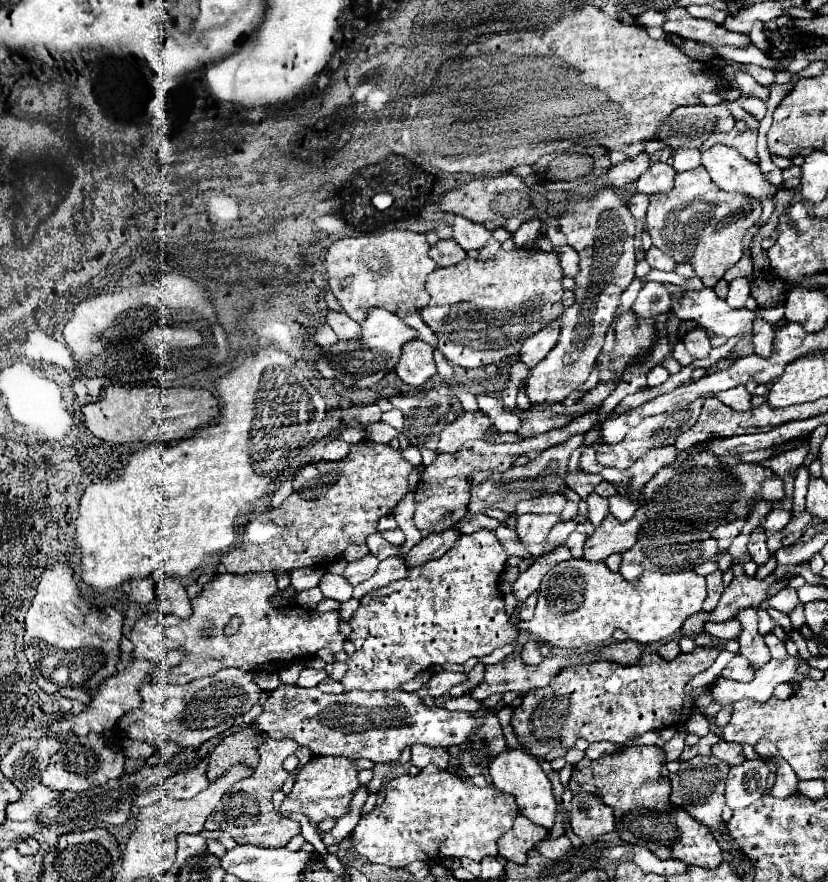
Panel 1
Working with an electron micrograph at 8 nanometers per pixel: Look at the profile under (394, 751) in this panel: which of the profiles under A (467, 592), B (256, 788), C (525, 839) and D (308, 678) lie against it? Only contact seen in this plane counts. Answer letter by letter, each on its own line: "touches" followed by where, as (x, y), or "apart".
A: touches (372, 691)
B: touches (286, 737)
C: apart
D: touches (305, 687)

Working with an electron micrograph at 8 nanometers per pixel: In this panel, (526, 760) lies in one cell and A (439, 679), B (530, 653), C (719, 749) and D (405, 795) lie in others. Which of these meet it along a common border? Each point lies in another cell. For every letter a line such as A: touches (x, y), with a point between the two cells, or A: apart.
A: apart
B: apart
C: apart
D: touches (510, 794)

